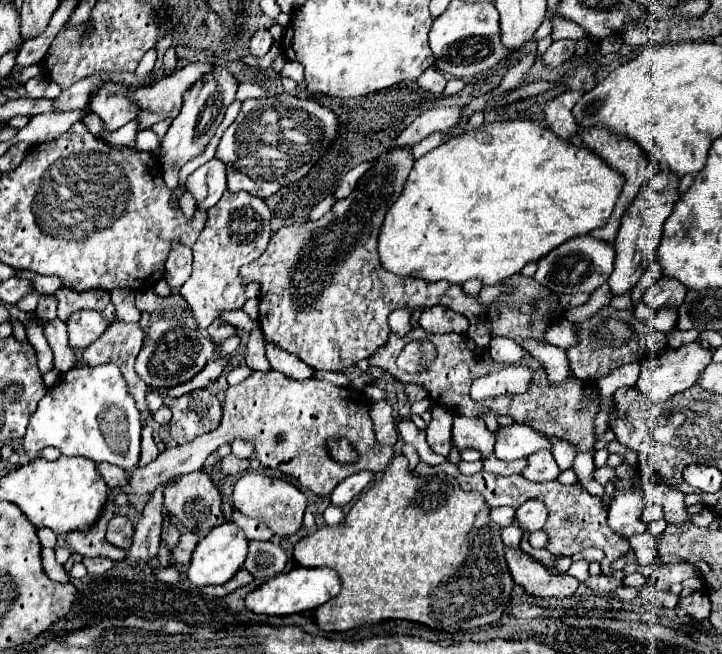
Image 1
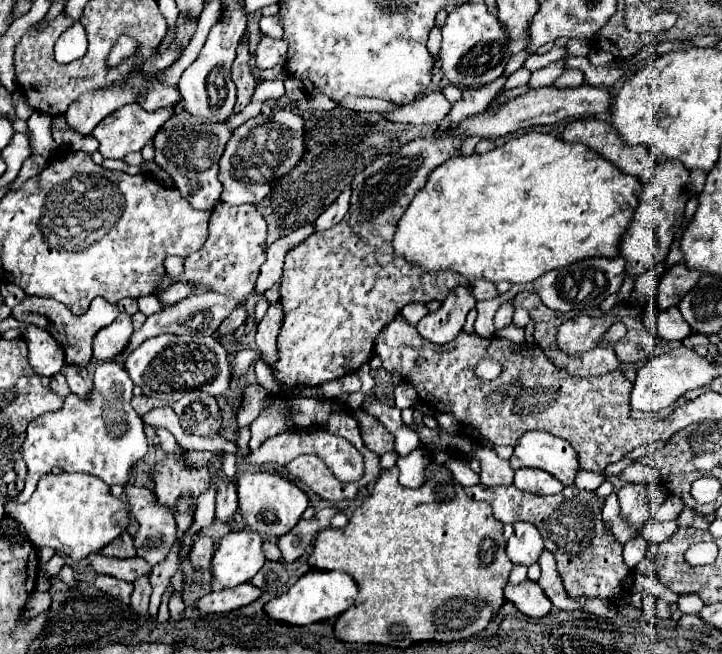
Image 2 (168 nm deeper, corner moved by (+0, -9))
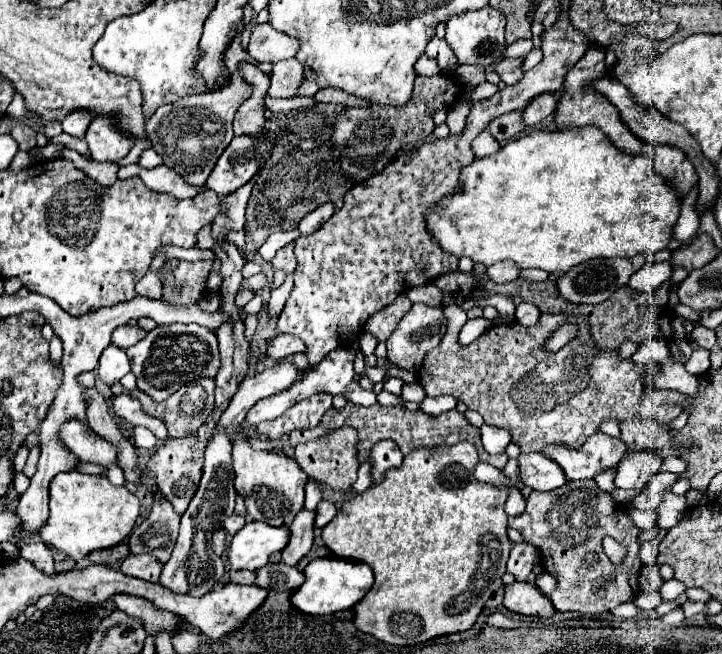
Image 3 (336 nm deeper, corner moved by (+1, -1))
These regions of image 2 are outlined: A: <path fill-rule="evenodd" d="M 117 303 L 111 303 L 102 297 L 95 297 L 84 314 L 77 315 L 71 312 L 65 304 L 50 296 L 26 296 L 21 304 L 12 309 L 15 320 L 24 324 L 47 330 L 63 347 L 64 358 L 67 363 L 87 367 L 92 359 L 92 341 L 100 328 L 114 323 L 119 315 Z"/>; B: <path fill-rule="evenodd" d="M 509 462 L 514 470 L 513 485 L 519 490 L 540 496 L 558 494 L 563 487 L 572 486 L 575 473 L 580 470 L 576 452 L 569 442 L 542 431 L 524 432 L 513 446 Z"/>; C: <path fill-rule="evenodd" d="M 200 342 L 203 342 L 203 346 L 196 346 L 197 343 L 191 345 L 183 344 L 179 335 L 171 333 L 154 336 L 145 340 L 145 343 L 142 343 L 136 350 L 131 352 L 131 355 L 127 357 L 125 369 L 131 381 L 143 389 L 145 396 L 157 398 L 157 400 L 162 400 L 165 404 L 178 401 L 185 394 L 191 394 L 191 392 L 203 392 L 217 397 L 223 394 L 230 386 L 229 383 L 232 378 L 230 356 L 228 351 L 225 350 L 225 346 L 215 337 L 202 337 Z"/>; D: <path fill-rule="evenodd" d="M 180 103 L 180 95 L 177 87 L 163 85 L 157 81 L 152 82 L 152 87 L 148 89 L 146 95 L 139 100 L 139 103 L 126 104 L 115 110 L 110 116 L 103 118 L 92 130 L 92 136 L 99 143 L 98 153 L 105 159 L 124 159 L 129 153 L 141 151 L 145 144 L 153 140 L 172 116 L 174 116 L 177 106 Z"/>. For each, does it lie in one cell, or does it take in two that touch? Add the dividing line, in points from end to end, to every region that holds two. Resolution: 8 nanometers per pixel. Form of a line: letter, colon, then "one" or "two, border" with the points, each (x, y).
A: one
B: two, border (514, 471), (521, 467), (536, 467), (554, 475), (564, 486)
C: one
D: two, border (137, 103), (149, 111), (170, 105), (176, 107)

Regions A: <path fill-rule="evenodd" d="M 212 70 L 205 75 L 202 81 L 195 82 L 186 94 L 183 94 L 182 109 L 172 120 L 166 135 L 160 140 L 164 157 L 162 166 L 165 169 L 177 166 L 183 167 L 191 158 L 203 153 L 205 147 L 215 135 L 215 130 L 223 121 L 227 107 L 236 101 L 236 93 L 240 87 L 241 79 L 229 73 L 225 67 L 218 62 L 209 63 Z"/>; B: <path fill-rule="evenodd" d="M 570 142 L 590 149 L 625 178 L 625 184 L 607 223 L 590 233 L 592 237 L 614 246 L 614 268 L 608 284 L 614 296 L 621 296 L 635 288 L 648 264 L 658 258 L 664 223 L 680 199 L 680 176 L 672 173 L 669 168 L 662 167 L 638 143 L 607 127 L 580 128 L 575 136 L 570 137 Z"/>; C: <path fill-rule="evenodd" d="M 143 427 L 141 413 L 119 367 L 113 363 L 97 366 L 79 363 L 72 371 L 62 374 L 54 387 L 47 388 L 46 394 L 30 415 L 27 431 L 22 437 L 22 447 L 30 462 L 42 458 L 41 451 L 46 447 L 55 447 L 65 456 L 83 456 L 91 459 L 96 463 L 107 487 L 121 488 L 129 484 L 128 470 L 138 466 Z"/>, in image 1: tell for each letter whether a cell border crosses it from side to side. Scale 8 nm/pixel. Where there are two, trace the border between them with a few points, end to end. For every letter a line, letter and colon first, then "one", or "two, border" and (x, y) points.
A: one
B: two, border (661, 166), (622, 213), (620, 225), (612, 243)
C: two, border (96, 464), (105, 461), (127, 470)

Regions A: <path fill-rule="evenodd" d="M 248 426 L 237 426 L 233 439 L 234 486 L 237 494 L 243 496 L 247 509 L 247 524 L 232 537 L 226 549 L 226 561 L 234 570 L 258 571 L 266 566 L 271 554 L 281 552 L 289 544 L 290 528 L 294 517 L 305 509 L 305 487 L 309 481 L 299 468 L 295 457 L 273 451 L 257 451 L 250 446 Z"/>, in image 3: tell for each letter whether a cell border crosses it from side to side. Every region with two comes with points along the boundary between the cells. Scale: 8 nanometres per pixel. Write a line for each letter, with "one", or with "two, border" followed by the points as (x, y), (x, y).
A: two, border (248, 519), (260, 520), (271, 525), (288, 526)

